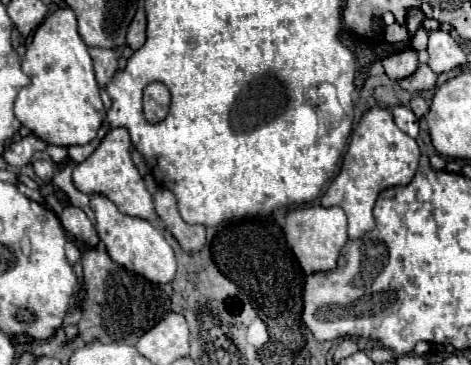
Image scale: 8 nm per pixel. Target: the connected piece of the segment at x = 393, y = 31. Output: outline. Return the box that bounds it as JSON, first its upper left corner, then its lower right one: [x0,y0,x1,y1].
[386,22,408,42]

